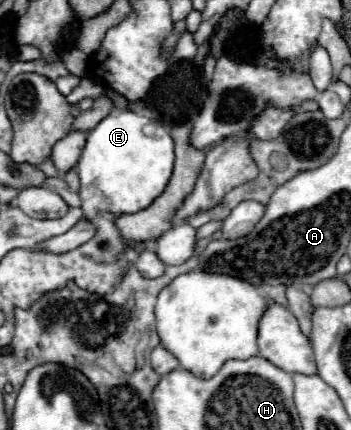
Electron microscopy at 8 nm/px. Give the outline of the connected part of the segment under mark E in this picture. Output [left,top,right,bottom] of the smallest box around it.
[77,110,173,216]

